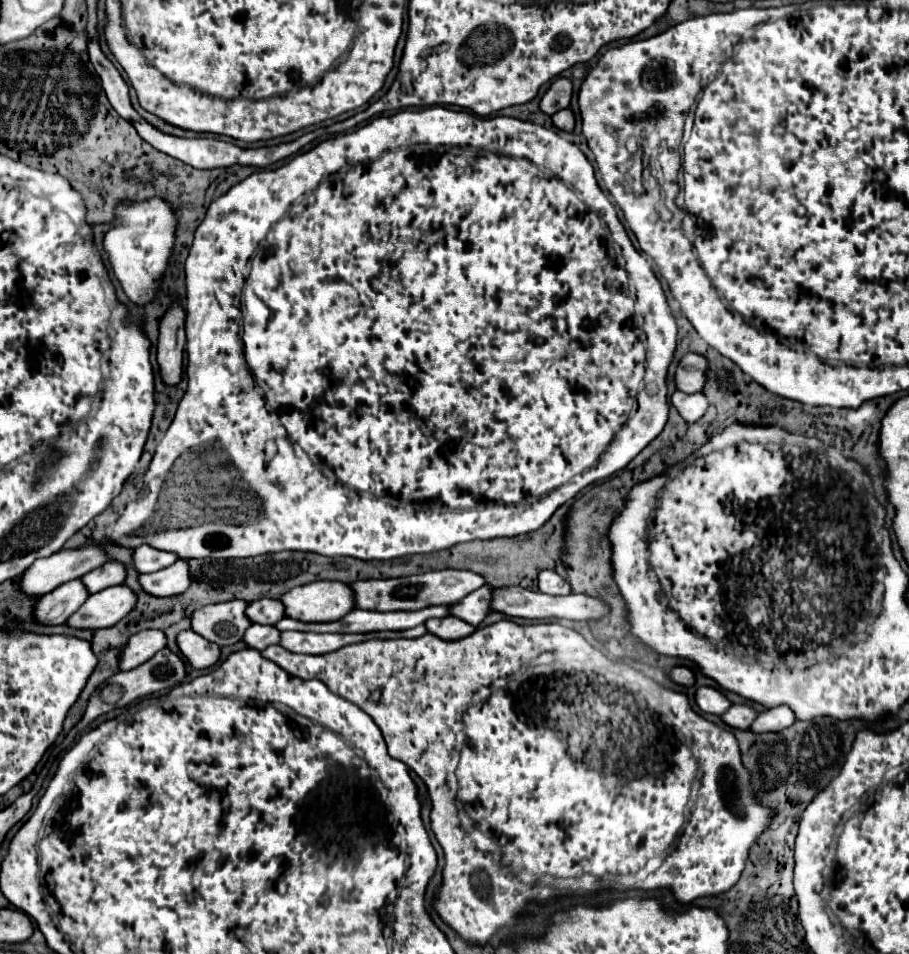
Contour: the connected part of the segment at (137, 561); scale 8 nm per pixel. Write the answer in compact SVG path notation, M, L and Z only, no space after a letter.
M140 546L132 552L132 564L136 568L138 574L150 574L150 572L158 572L170 564L174 564L178 560L176 554L172 552L162 552L156 550L152 546Z

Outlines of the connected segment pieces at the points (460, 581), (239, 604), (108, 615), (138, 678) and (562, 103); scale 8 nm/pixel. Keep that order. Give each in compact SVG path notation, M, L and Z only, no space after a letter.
M436 570L424 572L406 578L388 578L388 580L358 580L350 584L354 592L354 608L374 610L374 612L392 612L392 610L422 610L438 604L454 604L484 586L484 578L468 570Z
M230 600L204 606L192 612L190 628L218 646L232 646L242 640L246 628L252 624L244 614L246 604L244 600Z
M120 584L92 594L66 624L74 630L98 630L118 624L136 604L134 592Z
M162 648L154 658L142 666L116 672L110 676L110 684L120 684L124 688L122 698L116 702L118 708L134 702L140 696L148 696L166 688L174 688L186 676L186 664L178 654L172 654L168 648Z
M556 78L552 82L552 86L548 88L548 92L542 96L540 100L540 110L548 116L552 116L558 110L568 108L572 98L572 84L566 78Z

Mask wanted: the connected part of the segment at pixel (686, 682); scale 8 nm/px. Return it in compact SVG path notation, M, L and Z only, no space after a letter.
M678 666L678 668L674 668L670 672L670 680L674 684L680 684L680 686L686 686L688 688L688 686L694 684L694 672L690 668L686 668L686 666Z

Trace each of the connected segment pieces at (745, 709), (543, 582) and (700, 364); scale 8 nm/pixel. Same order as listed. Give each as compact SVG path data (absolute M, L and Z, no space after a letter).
M734 704L734 706L728 708L728 712L722 714L722 722L724 722L726 726L730 726L730 728L748 730L756 716L758 716L758 714L756 714L750 706L746 706L746 704Z
M542 570L540 572L538 588L540 588L540 592L550 594L550 596L566 596L572 592L570 584L566 584L564 578L558 576L554 570Z
M686 354L676 368L674 382L680 392L702 392L702 386L706 382L706 358L698 354Z

